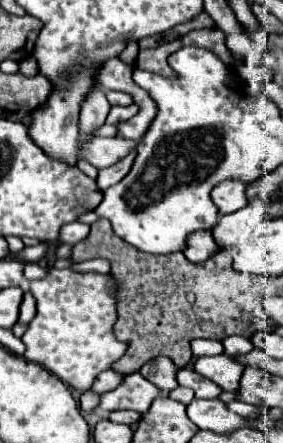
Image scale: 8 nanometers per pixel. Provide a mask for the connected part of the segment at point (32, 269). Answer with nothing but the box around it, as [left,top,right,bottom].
[23,262,47,280]

